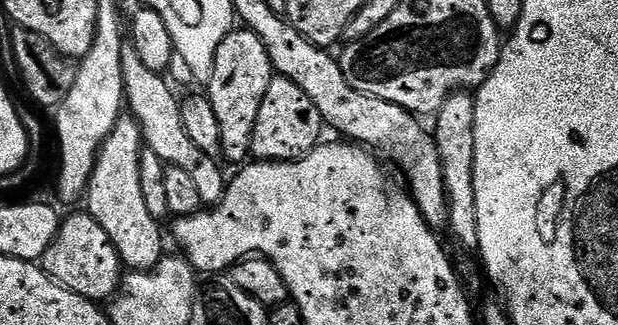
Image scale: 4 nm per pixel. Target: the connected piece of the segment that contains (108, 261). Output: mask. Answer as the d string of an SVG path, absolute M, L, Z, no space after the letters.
M89 213L71 215L59 224L59 231L53 237L49 249L45 249L41 260L44 273L65 289L85 297L91 303L106 304L121 286L125 268L119 261L119 254L109 241L109 233L97 225Z

